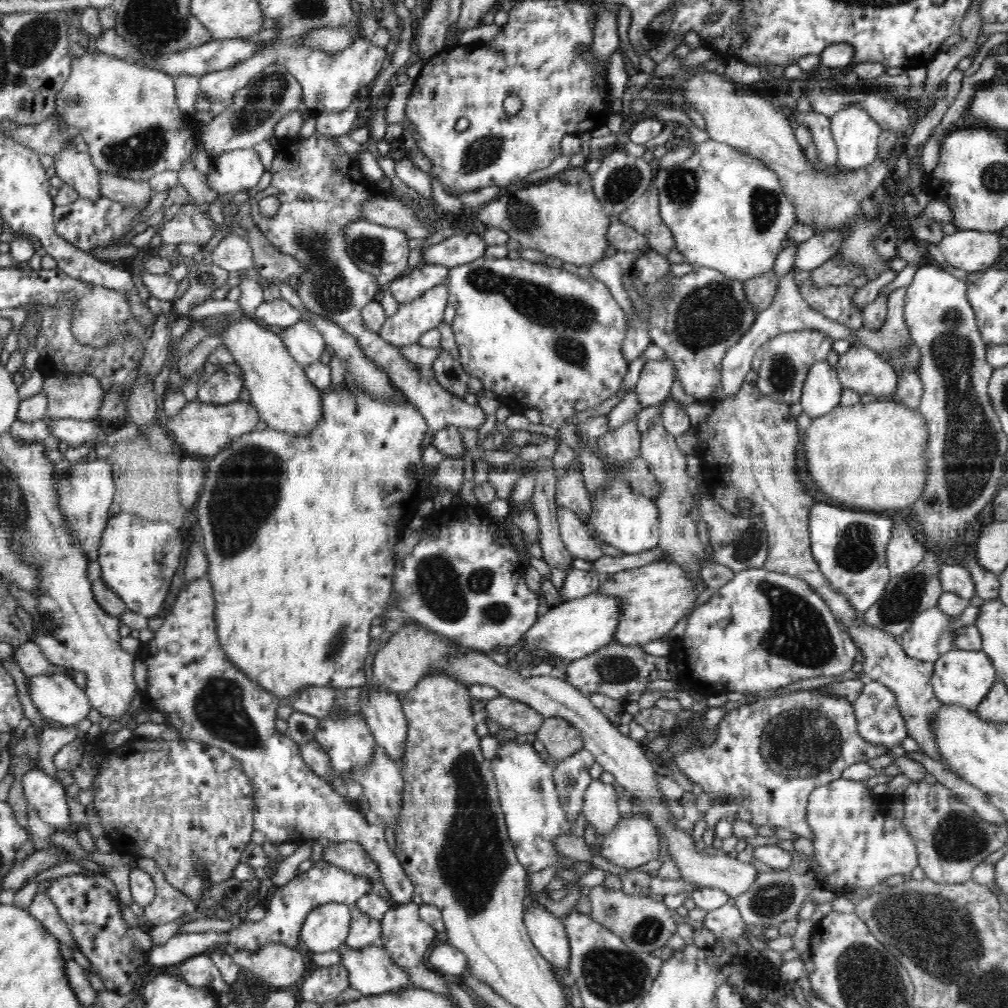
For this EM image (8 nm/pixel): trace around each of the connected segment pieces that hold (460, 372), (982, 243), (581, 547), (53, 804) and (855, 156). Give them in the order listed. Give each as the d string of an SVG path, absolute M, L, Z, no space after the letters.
M441 350L438 358L434 360L433 370L436 381L444 390L460 398L468 394L470 377L450 352Z
M960 230L945 237L938 246L953 271L984 272L1001 258L1004 249L998 241L1000 233Z
M557 505L557 519L562 540L574 557L593 561L604 555L593 529L582 522L573 510Z
M33 768L23 776L22 784L29 806L38 811L38 816L42 821L53 826L57 831L73 830L74 826L70 821L67 794L58 780L47 775L44 771L38 771Z
M857 104L838 110L829 118L831 131L837 146L837 166L843 170L856 170L872 164L878 156L878 136L882 128L868 117L868 113Z

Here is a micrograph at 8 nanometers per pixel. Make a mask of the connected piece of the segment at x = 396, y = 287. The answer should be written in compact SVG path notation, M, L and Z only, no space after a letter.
M428 264L409 269L400 277L389 283L392 296L399 304L418 298L422 292L434 288L448 277L449 269L440 264Z

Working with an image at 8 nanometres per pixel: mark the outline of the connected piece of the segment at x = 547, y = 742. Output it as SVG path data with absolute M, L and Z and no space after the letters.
M560 716L544 719L535 734L538 742L542 742L546 752L556 761L564 760L585 748L580 731Z

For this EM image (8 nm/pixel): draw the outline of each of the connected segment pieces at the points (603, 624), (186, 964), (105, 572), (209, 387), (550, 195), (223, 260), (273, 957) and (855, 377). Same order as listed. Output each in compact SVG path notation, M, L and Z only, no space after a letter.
M606 595L584 596L549 609L543 616L524 633L517 648L539 653L541 657L557 656L562 660L574 661L603 646L613 642L613 634L620 618L620 599L606 597Z
M196 954L196 956L187 958L180 964L178 972L183 981L190 986L207 987L217 994L231 992L230 986L223 982L221 972L209 954Z
M120 512L113 514L107 522L106 528L101 536L97 561L101 565L101 580L106 586L115 592L124 601L127 609L145 617L155 616L168 596L172 578L180 566L182 560L184 542L179 529L166 521L152 522L132 513Z
M226 372L214 373L198 390L198 401L210 405L230 405L239 401L243 380Z
M570 166L569 169L552 178L534 183L529 187L520 186L518 190L502 196L498 195L480 210L477 217L487 227L496 227L507 232L509 238L517 240L524 249L533 248L547 256L555 256L563 262L574 264L574 266L587 266L588 268L594 266L598 260L606 256L606 248L609 246L606 232L610 226L610 218L604 213L600 201L593 193L591 175L584 166Z
M230 232L217 244L210 257L210 262L230 272L254 267L250 243Z
M268 946L256 952L240 950L231 957L240 968L260 976L266 987L291 988L306 972L304 956L286 946Z
M852 346L835 367L842 389L872 394L877 399L897 390L899 377L884 356L867 347Z

